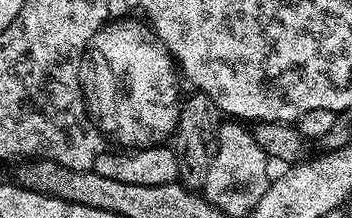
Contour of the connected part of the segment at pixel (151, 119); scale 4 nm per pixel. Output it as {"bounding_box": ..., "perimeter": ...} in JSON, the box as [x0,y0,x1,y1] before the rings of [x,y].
{"bounding_box":[88,18,184,148],"perimeter":[[[122,18],[119,22],[107,21],[92,36],[88,47],[90,82],[94,87],[88,90],[88,110],[96,119],[96,125],[107,139],[119,142],[122,148],[141,148],[144,146],[161,146],[173,135],[178,127],[178,117],[182,111],[184,94],[178,91],[180,74],[176,69],[170,49],[162,43],[153,26],[145,21],[133,22]]]}

